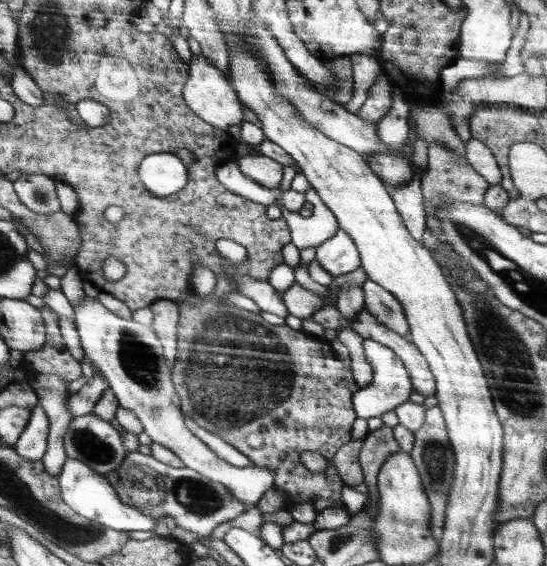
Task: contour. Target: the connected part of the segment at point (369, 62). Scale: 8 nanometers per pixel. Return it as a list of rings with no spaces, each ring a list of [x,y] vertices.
[[[352,53],[348,58],[352,61],[354,92],[351,101],[343,106],[349,112],[357,114],[368,96],[369,88],[375,83],[381,72],[381,65],[377,57],[371,57],[364,53]]]

